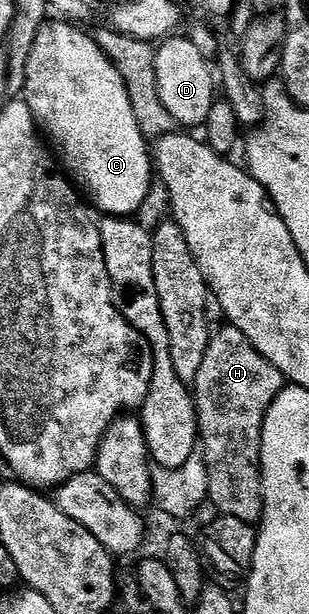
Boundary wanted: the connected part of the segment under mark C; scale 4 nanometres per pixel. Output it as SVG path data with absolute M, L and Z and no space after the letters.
M67 20L44 22L36 33L28 53L28 62L24 65L22 98L28 103L30 112L36 117L37 127L50 143L59 165L66 171L77 191L93 207L96 205L101 215L127 218L135 215L135 210L148 198L152 178L154 182L154 158L150 153L150 142L148 146L140 131L140 122L136 119L128 86L123 76L116 71L117 63L108 58L95 43L93 35L84 30L87 29Z

